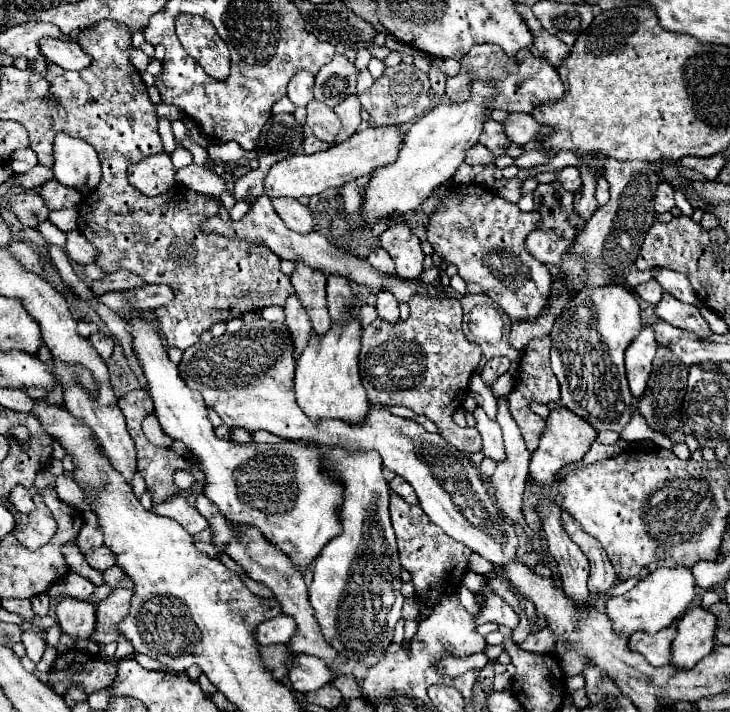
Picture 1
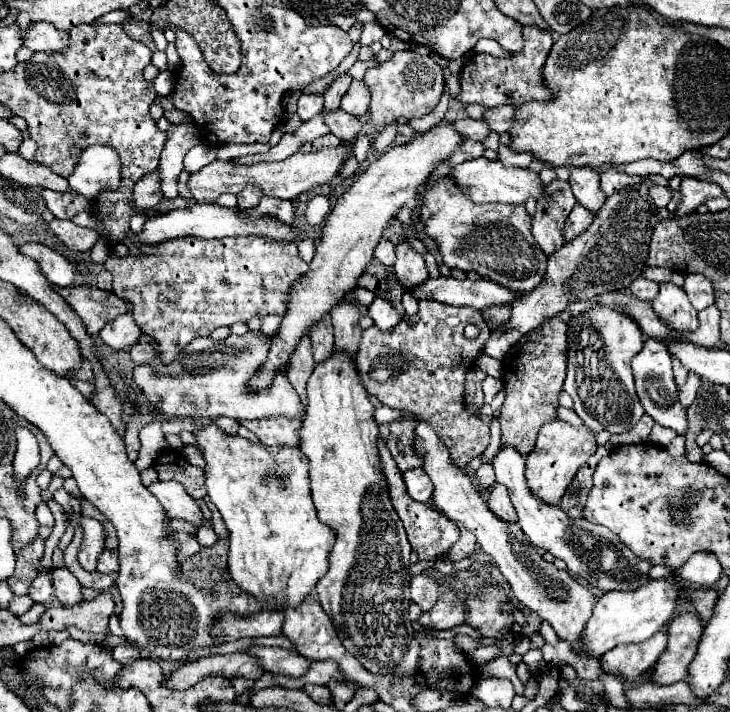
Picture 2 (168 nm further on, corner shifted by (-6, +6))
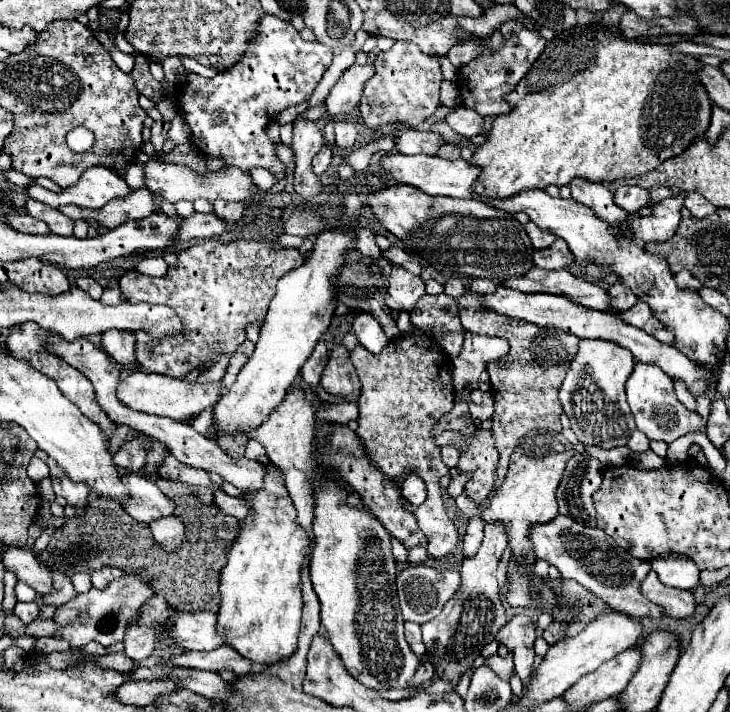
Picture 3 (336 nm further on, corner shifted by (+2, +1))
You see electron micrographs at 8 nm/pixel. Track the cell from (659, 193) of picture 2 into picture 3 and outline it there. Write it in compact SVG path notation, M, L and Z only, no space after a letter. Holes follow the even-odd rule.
M622 186L614 194L614 202L626 212L638 212L640 208L648 206L648 200L650 200L648 190L640 186Z

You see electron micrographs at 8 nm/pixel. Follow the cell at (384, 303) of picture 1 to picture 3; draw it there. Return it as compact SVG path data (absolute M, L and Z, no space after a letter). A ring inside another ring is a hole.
M360 312L360 314L354 318L352 330L356 332L358 342L360 342L366 350L370 350L370 352L374 352L374 354L378 354L378 352L388 344L388 338L386 338L382 326L378 324L378 320L376 320L372 314Z

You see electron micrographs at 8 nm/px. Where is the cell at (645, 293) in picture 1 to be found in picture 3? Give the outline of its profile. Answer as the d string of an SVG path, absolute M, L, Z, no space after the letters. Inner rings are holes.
M622 282L612 284L610 290L608 290L608 294L610 294L612 306L614 306L618 312L624 312L624 310L632 308L632 306L640 300L640 298L638 298L626 284L622 284Z

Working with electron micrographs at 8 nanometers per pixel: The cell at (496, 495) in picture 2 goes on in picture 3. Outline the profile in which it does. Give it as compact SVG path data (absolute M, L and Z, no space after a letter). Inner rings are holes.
M492 522L484 526L484 540L476 556L462 562L462 586L460 590L444 604L440 616L422 624L422 636L426 650L434 650L438 662L434 664L440 670L440 678L450 680L452 684L458 682L460 674L472 664L472 660L480 654L480 650L494 640L496 632L506 624L506 612L498 598L498 584L496 584L496 568L498 558L502 556L508 544L506 528L502 524Z

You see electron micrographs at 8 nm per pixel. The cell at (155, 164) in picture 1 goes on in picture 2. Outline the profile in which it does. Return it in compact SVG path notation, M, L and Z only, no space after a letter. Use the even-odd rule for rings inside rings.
M148 173L146 177L142 177L132 191L132 207L134 209L152 209L158 201L162 199L162 191L160 191L160 179L158 173Z

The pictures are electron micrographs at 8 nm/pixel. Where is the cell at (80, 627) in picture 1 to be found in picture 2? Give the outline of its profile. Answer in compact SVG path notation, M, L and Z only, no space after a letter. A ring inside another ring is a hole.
M52 567L50 577L54 585L54 595L62 605L70 607L82 601L82 587L66 567Z

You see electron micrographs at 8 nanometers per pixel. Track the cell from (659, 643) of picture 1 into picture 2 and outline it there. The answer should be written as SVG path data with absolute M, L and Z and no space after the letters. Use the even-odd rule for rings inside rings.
M660 631L654 633L650 641L642 641L642 645L618 645L618 649L604 653L600 659L600 667L604 673L634 681L656 663L664 649L666 633Z

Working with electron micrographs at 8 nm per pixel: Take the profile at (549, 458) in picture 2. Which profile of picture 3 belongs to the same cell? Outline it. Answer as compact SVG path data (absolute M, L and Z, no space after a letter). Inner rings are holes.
M540 430L540 432L526 434L518 442L518 446L510 458L508 474L506 474L502 488L492 498L492 504L482 512L484 522L498 520L506 526L508 542L512 546L512 556L522 564L530 564L536 560L532 554L530 540L528 540L530 526L536 522L550 522L558 514L556 488L562 480L566 462L574 454L576 454L576 450L560 432Z

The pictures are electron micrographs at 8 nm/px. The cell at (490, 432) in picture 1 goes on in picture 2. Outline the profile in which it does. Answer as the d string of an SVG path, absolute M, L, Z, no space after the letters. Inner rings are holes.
M502 447L494 457L492 465L496 471L496 481L506 485L510 493L510 501L514 503L514 509L518 513L520 529L524 531L524 535L534 547L552 553L556 559L562 559L568 565L570 573L586 579L588 583L592 583L604 593L634 591L650 581L648 573L652 569L652 563L638 559L630 549L626 549L626 545L620 541L616 533L612 533L602 525L590 523L586 519L572 519L558 505L556 507L542 505L542 501L538 501L530 493L530 489L526 489L526 479L524 479L526 459L516 449Z

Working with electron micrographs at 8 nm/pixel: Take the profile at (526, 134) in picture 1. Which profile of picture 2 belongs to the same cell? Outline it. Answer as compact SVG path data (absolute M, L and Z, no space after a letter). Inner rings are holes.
M512 105L492 107L492 109L486 109L486 113L482 115L482 119L490 125L492 131L506 133L506 131L510 131L512 121L514 121L514 109L516 107L512 107Z

